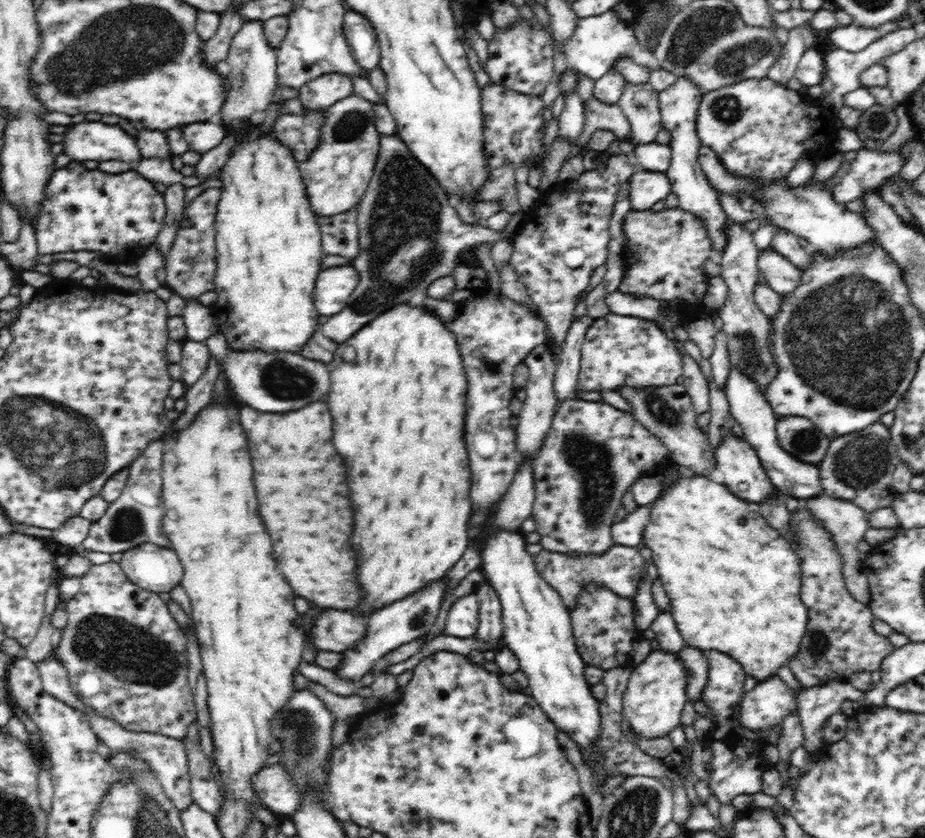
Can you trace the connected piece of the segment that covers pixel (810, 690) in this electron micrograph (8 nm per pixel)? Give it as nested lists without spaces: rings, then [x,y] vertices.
[[[830,680],[830,682],[826,682],[826,684],[818,684],[818,686],[804,688],[804,690],[800,692],[800,696],[798,696],[796,710],[804,733],[804,740],[800,745],[813,755],[820,753],[825,747],[821,731],[823,728],[822,724],[824,724],[830,716],[838,713],[841,710],[840,706],[842,706],[842,703],[846,700],[862,704],[864,698],[865,694],[857,688],[854,688],[848,680]]]

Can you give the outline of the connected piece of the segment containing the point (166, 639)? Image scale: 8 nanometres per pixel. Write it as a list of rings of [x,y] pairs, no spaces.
[[[111,561],[106,564],[92,565],[90,570],[79,579],[81,582],[80,592],[77,592],[76,596],[73,596],[67,604],[69,616],[67,626],[64,627],[59,645],[54,650],[54,656],[64,665],[64,668],[67,668],[71,688],[78,695],[78,699],[89,710],[93,710],[93,712],[108,718],[108,720],[113,720],[126,730],[155,732],[156,734],[164,734],[182,740],[184,736],[187,736],[188,726],[197,720],[194,696],[188,680],[188,653],[186,652],[188,639],[186,639],[186,632],[180,628],[174,617],[170,615],[170,611],[166,607],[167,604],[160,599],[159,594],[150,592],[148,589],[143,588],[142,585],[136,584],[126,575],[121,565],[116,562]]]

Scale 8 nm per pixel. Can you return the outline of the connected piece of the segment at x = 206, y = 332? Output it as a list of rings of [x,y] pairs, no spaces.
[[[197,299],[186,300],[183,314],[187,340],[205,341],[216,332],[214,314],[210,306],[205,306]]]

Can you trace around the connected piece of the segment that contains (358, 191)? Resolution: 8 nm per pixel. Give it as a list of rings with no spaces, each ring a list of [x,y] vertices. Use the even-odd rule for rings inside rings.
[[[355,93],[334,101],[328,108],[322,109],[322,113],[322,140],[318,148],[310,152],[305,160],[297,162],[297,166],[312,211],[317,217],[330,217],[344,213],[354,205],[358,207],[378,162],[381,134],[374,123],[377,120],[374,103]]]

